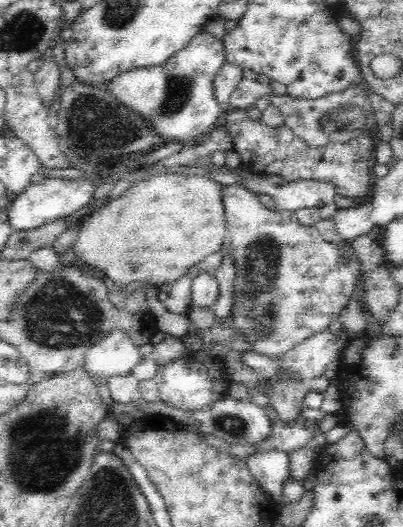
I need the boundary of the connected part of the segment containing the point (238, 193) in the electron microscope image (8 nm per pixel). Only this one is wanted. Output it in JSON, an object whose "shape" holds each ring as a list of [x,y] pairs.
{"shape":[[[224,186],[220,188],[220,198],[227,220],[228,237],[232,241],[232,251],[236,257],[236,265],[238,265],[238,276],[236,276],[236,292],[234,292],[233,309],[234,324],[238,327],[240,334],[243,334],[244,340],[248,341],[252,346],[252,350],[262,353],[262,355],[277,356],[282,358],[284,354],[291,351],[296,345],[300,344],[305,338],[312,333],[325,329],[332,318],[338,318],[340,310],[347,308],[350,300],[353,298],[354,284],[357,276],[362,268],[362,263],[356,255],[356,249],[351,243],[338,242],[333,244],[332,241],[324,241],[318,231],[313,226],[306,226],[300,223],[294,212],[279,211],[271,204],[264,201],[260,196],[250,194],[244,190],[242,186]]]}

